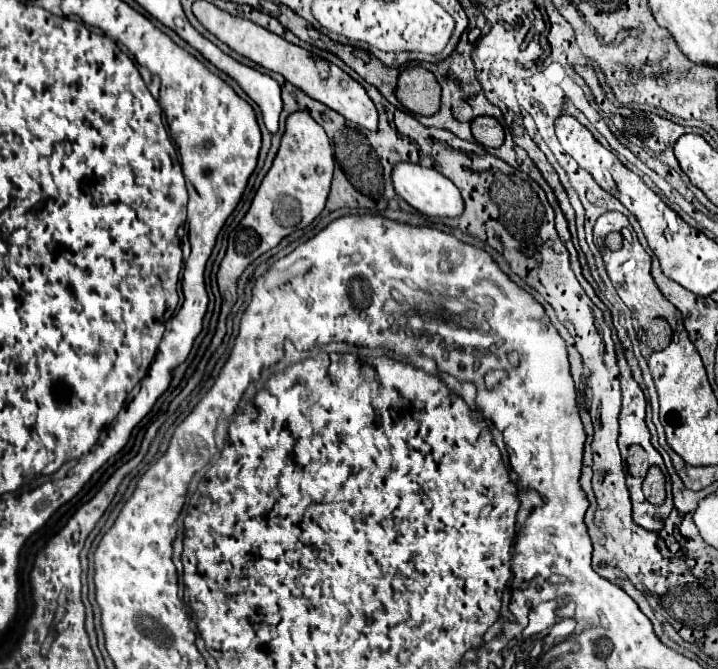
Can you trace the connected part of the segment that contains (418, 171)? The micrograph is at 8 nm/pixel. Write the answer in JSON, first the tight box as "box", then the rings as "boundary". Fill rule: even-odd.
{"box":[392,162,464,218],"boundary":[[[402,162],[396,164],[392,170],[392,182],[396,192],[418,212],[426,214],[426,216],[440,216],[440,218],[458,218],[464,212],[464,200],[460,196],[460,190],[440,172],[432,170],[432,168],[424,168],[418,164],[410,164],[410,162]]]}

